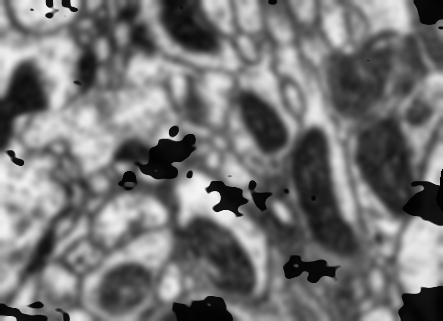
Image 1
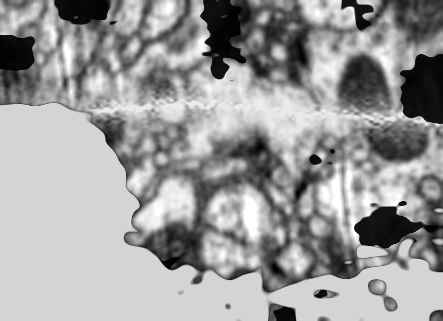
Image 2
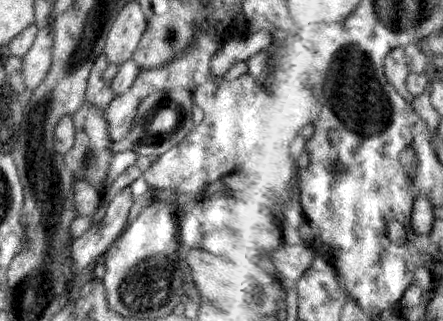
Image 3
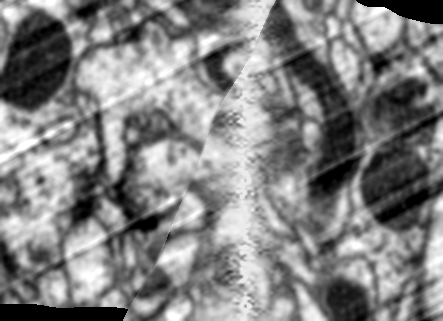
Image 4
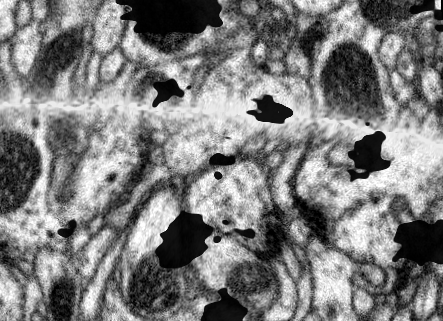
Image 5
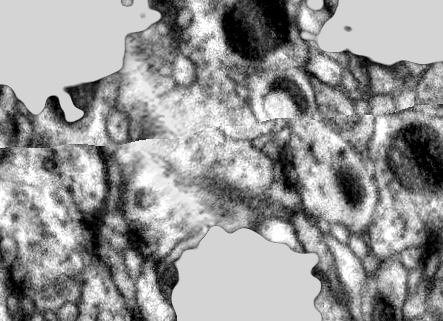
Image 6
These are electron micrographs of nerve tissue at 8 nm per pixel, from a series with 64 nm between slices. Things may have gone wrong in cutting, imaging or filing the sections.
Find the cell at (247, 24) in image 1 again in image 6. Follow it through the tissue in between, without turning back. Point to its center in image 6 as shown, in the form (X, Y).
(317, 22)

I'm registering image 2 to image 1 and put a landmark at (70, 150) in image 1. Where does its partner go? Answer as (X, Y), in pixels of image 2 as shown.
(312, 141)

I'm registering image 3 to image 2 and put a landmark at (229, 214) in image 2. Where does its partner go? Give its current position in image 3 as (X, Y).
(221, 232)

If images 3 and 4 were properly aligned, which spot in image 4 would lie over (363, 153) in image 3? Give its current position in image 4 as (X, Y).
(29, 121)

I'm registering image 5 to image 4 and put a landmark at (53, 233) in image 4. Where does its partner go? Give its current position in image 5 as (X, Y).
(360, 252)

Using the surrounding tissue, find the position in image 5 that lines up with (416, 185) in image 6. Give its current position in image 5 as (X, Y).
(8, 198)

